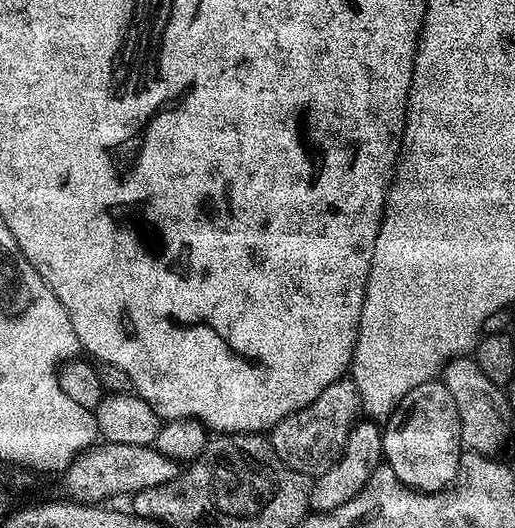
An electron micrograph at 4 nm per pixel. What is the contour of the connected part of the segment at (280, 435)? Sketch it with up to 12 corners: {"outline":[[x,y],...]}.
{"outline":[[351,378],[271,429],[293,472],[326,474],[362,416]]}

